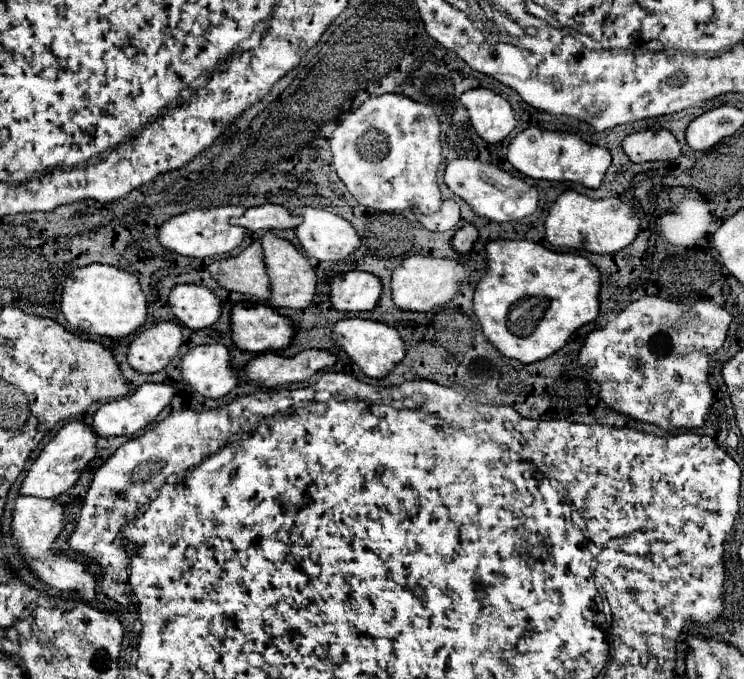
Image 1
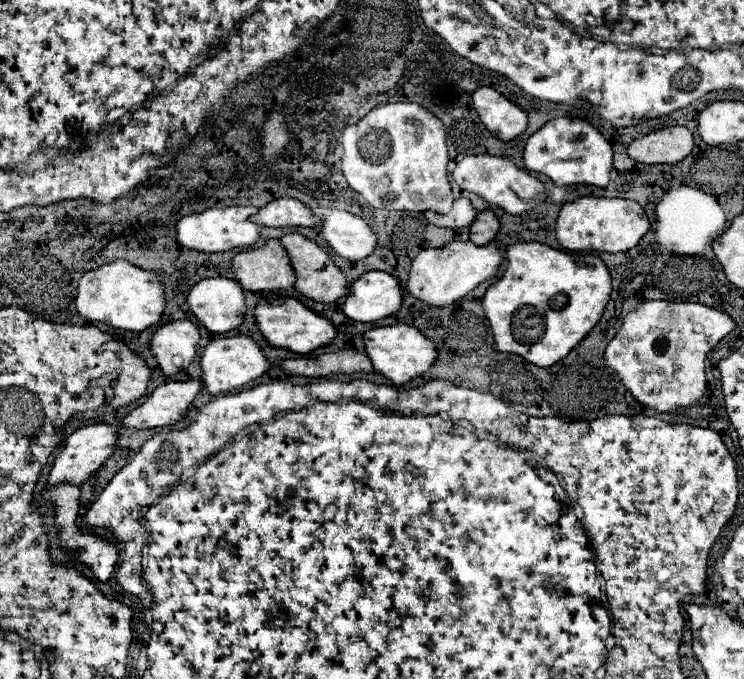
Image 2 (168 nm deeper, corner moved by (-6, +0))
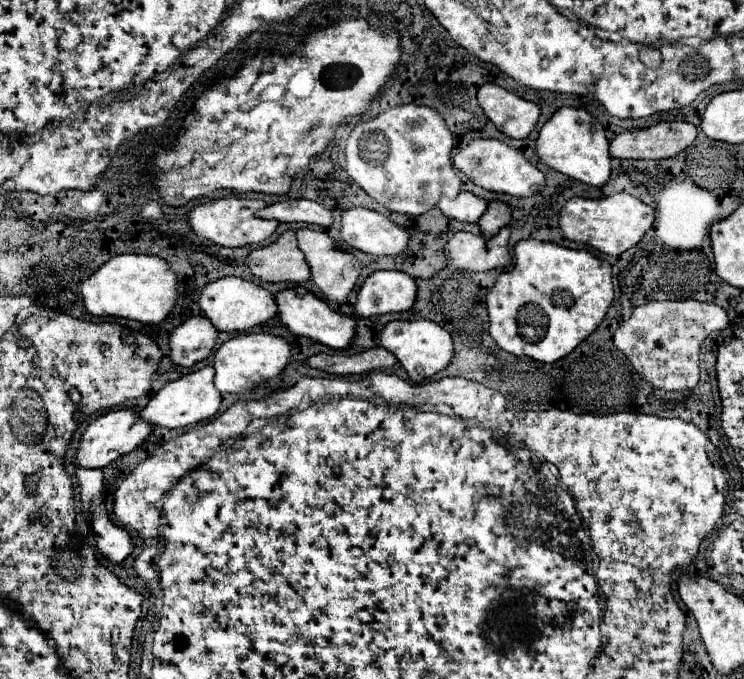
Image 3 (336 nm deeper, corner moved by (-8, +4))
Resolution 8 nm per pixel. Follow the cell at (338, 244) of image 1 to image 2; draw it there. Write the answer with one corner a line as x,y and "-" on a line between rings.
316,208
316,216
322,218
322,236
330,248
348,260
362,260
376,248
378,236
360,216
346,210

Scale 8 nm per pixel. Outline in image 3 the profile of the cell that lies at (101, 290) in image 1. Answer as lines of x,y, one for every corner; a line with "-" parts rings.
122,254
110,258
82,282
84,308
92,316
114,316
142,324
162,322
176,302
176,276
158,256

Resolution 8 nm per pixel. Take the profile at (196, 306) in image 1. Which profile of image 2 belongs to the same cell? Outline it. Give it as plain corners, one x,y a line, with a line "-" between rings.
228,278
200,280
188,294
188,306
212,334
226,334
238,328
246,316
244,290
236,280

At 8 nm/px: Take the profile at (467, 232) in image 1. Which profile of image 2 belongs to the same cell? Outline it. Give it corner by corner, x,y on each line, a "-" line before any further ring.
484,210
478,214
474,224
470,226
470,240
478,246
484,246
496,238
500,230
500,222
492,210

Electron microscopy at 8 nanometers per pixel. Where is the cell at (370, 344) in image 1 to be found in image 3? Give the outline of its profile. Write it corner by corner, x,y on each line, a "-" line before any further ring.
394,320
394,322
388,322
380,332
380,344
396,356
398,364
408,372
412,382
428,380
430,376
434,376
436,372
446,368
452,354
454,354
450,334
442,326
428,322
428,320
416,320
416,322

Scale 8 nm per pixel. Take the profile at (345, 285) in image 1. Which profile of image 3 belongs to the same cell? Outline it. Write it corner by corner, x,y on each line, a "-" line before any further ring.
376,270
358,290
356,314
360,318
404,312
416,300
416,282
406,272

